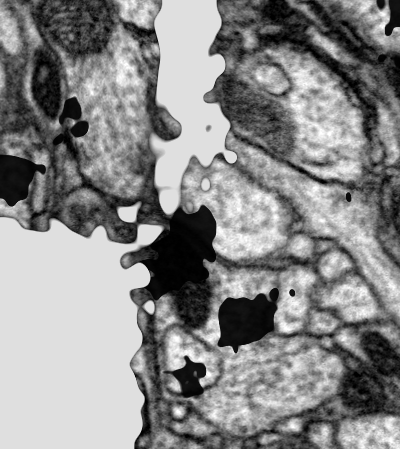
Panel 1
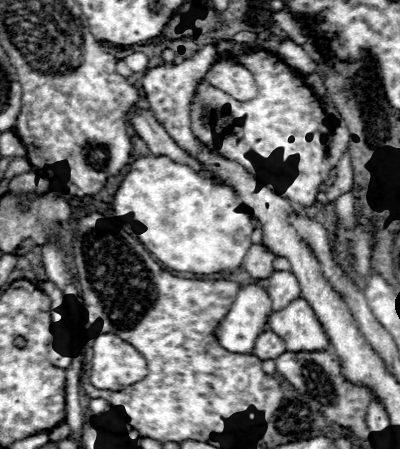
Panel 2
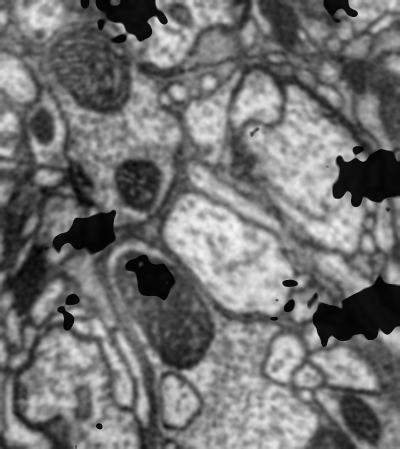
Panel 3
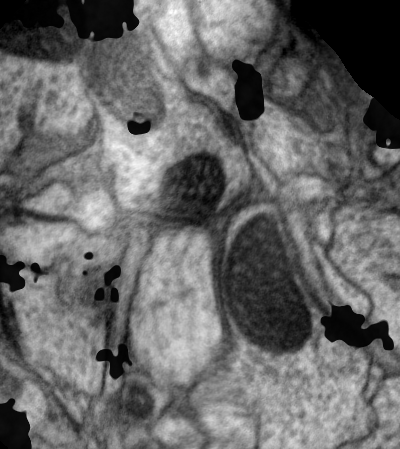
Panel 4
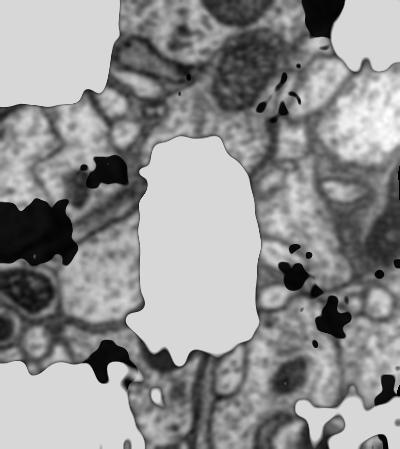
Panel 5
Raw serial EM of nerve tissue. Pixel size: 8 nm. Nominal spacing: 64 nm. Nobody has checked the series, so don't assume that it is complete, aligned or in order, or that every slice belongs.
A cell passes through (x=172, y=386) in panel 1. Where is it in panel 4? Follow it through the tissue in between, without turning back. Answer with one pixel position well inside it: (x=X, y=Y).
(x=333, y=353)

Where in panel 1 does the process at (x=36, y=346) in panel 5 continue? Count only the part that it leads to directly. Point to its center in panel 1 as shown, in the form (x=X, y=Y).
(x=333, y=263)

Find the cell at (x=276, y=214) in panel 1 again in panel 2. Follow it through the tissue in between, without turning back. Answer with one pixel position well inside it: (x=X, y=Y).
(x=192, y=226)

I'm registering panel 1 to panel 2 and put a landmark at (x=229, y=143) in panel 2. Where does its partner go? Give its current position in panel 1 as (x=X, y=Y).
(x=272, y=139)

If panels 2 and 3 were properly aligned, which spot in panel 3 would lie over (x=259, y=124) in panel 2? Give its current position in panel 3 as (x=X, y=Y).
(x=291, y=155)

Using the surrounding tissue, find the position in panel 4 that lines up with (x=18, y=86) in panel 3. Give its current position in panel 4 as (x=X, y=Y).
(x=173, y=27)

